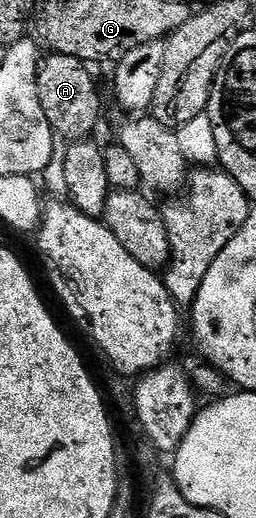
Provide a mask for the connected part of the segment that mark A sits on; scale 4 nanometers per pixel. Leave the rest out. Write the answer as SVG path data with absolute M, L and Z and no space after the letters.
M52 52L47 56L42 58L39 66L37 99L41 99L41 111L45 111L45 119L51 124L52 134L68 143L90 138L99 121L99 93L87 70L90 68L69 55Z

